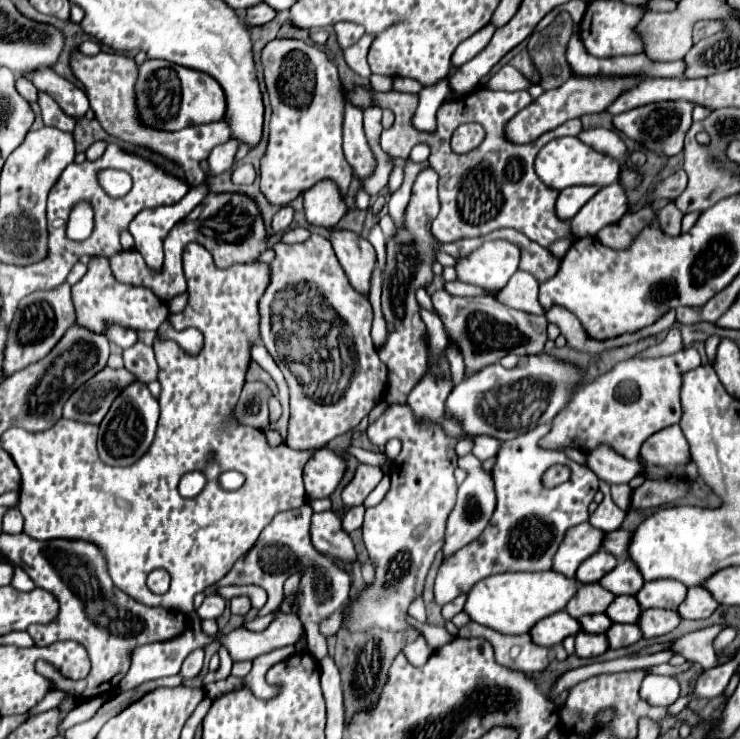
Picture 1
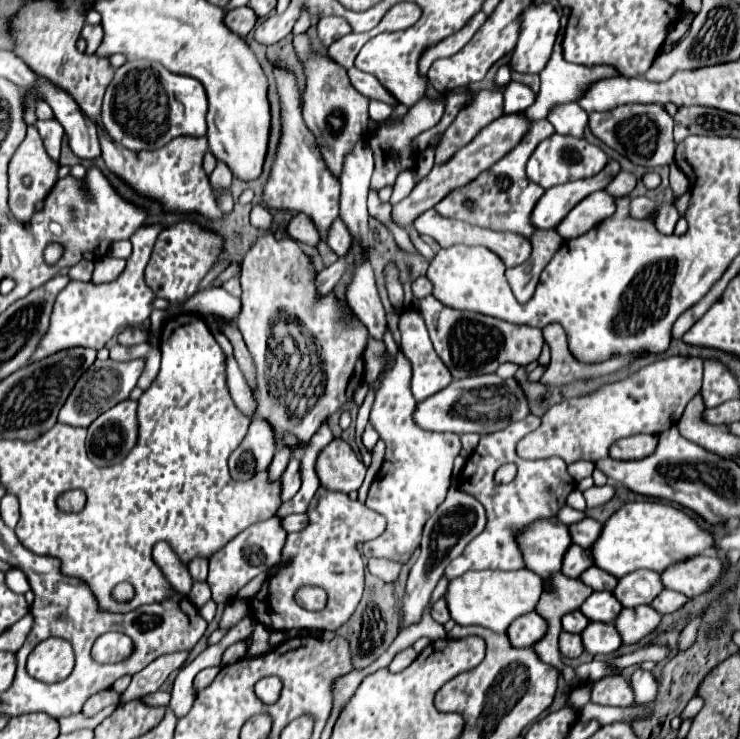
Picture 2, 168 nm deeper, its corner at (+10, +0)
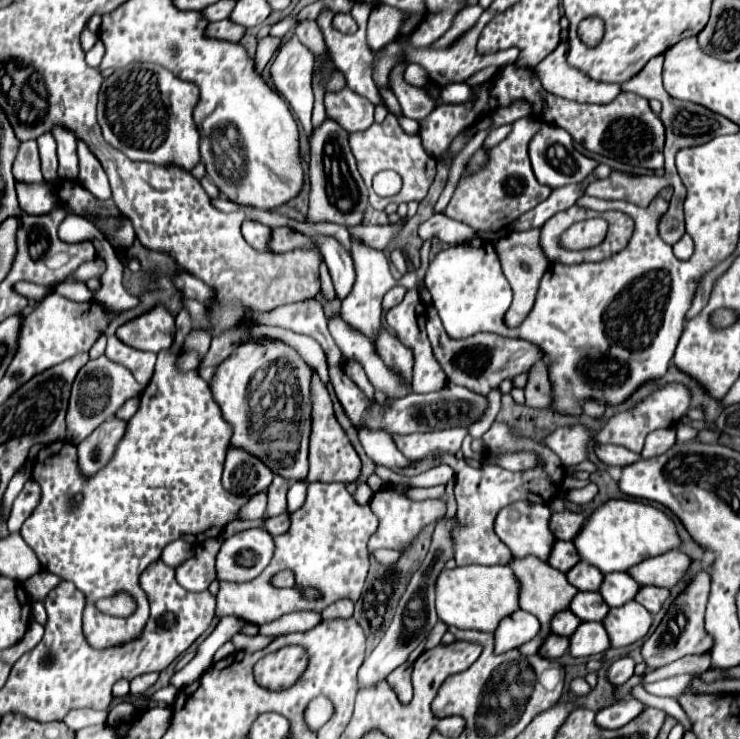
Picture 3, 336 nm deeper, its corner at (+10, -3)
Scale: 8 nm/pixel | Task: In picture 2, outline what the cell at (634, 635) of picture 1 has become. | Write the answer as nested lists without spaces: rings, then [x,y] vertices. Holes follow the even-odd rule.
[[[590,622],[582,632],[584,650],[590,654],[612,654],[622,646],[622,638],[614,624],[604,622]]]

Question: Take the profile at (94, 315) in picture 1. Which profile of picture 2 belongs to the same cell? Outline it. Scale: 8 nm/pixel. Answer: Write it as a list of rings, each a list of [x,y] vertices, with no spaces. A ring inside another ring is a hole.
[[[144,224],[144,226],[140,226],[132,236],[130,236],[130,242],[132,242],[132,254],[130,254],[130,258],[126,260],[126,267],[122,272],[122,276],[118,276],[116,280],[112,280],[112,282],[106,282],[106,284],[94,284],[94,282],[78,282],[78,280],[72,280],[60,294],[58,294],[58,300],[56,300],[56,304],[54,304],[54,312],[52,312],[52,320],[50,320],[50,330],[48,330],[48,334],[46,334],[46,338],[42,338],[42,342],[40,342],[40,346],[38,346],[38,350],[34,352],[34,358],[30,360],[30,362],[34,362],[34,360],[40,360],[40,358],[46,358],[46,356],[50,356],[50,354],[54,354],[54,352],[58,352],[58,350],[66,350],[66,348],[74,348],[74,346],[88,346],[88,348],[96,348],[96,350],[100,350],[100,348],[104,348],[106,344],[108,344],[108,340],[118,332],[118,328],[122,330],[122,328],[128,328],[128,326],[140,326],[144,320],[148,320],[148,316],[150,316],[150,312],[154,310],[154,306],[152,306],[152,302],[154,302],[154,292],[148,288],[148,284],[144,282],[144,272],[142,274],[134,274],[134,270],[144,270],[146,268],[146,264],[148,264],[148,258],[150,258],[150,254],[152,254],[152,248],[154,248],[154,242],[156,242],[156,238],[158,238],[158,234],[162,232],[162,224]]]

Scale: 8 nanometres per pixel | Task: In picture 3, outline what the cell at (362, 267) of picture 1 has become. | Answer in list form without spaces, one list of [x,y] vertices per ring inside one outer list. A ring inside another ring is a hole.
[[[382,329],[378,337],[378,353],[388,369],[398,373],[406,385],[412,383],[412,353],[394,335]]]

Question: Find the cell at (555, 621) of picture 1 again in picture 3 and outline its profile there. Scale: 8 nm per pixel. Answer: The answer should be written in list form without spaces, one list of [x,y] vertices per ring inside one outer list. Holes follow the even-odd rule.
[[[514,611],[512,615],[504,617],[496,631],[494,631],[494,651],[506,653],[510,649],[516,649],[516,645],[522,645],[530,639],[534,639],[540,631],[540,621],[532,613],[526,611]]]

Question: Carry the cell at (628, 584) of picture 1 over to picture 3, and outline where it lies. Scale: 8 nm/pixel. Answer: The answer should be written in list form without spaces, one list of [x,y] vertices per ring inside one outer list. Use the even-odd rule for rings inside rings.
[[[578,561],[578,565],[574,565],[574,569],[566,573],[566,577],[568,583],[574,585],[578,591],[598,591],[598,585],[602,583],[604,575],[594,565],[586,561]]]

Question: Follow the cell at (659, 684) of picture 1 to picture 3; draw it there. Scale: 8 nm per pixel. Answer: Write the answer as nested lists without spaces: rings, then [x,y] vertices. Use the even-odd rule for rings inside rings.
[[[622,657],[622,659],[618,659],[618,661],[614,661],[610,667],[608,667],[608,671],[606,671],[606,677],[608,677],[608,681],[612,683],[612,685],[622,685],[622,683],[626,683],[630,677],[634,675],[634,661],[632,661],[632,657]]]

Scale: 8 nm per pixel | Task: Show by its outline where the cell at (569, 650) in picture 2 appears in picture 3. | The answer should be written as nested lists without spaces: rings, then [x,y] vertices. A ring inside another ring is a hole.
[[[550,633],[550,635],[542,641],[538,655],[540,655],[540,657],[546,657],[546,659],[560,659],[566,651],[568,651],[568,637],[560,637],[560,635]]]

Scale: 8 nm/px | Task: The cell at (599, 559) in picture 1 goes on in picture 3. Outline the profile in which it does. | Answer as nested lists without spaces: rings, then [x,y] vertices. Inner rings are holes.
[[[554,541],[552,545],[552,551],[550,551],[550,557],[548,557],[548,563],[552,567],[556,567],[558,571],[566,573],[568,569],[572,569],[576,563],[578,563],[578,553],[574,549],[574,545],[570,541]]]

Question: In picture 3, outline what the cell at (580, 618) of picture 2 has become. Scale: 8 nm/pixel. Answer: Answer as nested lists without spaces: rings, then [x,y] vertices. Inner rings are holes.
[[[568,609],[566,611],[560,611],[552,617],[550,621],[550,631],[556,633],[556,635],[562,635],[562,637],[570,637],[570,633],[574,633],[574,629],[580,625],[578,617],[574,617]]]

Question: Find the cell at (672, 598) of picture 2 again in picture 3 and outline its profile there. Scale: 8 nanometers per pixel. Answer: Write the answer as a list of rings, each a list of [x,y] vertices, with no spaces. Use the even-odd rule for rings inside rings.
[[[642,585],[634,597],[634,601],[638,601],[640,605],[644,605],[652,615],[664,605],[666,597],[668,597],[668,589],[662,587],[654,587],[654,585]]]

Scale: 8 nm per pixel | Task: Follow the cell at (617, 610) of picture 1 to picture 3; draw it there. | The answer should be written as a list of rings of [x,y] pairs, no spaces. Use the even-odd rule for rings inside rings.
[[[576,593],[568,609],[580,621],[602,621],[602,617],[606,617],[606,613],[610,611],[610,607],[602,601],[598,593]]]

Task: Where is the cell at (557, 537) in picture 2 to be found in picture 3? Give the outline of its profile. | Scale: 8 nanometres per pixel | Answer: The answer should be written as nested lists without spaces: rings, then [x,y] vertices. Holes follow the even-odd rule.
[[[514,501],[514,503],[506,505],[498,513],[498,517],[494,521],[494,531],[508,545],[512,555],[516,555],[516,557],[536,555],[542,561],[546,561],[546,557],[550,555],[552,543],[554,543],[554,535],[548,529],[548,521],[550,521],[548,505],[544,505],[544,503],[530,503],[530,501]]]

